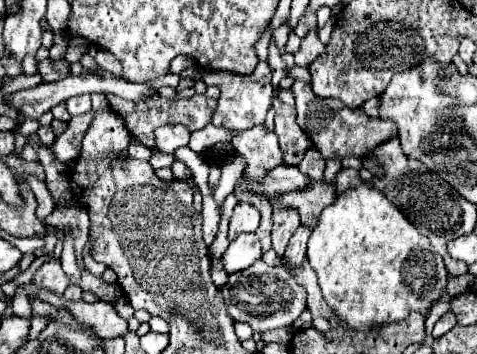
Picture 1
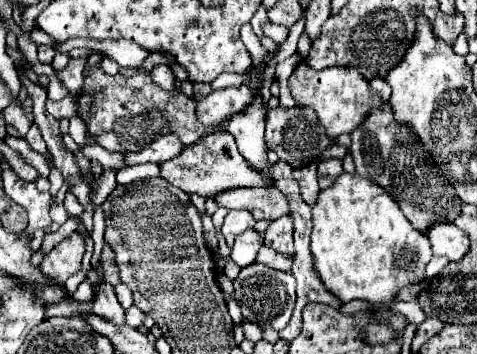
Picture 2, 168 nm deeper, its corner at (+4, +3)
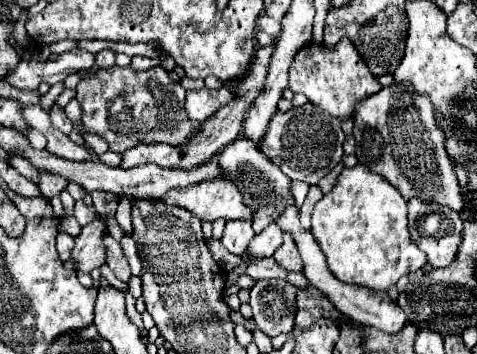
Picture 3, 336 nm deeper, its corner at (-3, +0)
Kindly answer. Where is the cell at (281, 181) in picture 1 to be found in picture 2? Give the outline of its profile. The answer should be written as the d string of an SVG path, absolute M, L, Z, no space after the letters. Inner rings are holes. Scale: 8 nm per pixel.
M210 132L210 134L204 134L196 144L184 148L184 152L180 152L180 156L176 156L176 160L168 160L164 164L160 164L160 170L162 170L162 178L168 180L172 186L192 194L200 194L200 196L216 196L220 192L226 192L226 190L232 190L232 188L246 188L246 186L266 186L266 184L272 184L272 180L264 174L260 174L256 168L252 168L246 158L238 152L236 148L236 142L234 138L228 134L228 132Z

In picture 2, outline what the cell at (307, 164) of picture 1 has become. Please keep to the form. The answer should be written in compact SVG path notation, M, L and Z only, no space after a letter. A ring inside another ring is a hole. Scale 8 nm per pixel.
M310 162L310 164L306 164L306 166L296 168L296 170L294 170L294 178L296 178L298 184L300 184L300 194L302 194L304 202L310 204L310 206L314 206L316 200L318 200L318 194L320 194L316 162Z

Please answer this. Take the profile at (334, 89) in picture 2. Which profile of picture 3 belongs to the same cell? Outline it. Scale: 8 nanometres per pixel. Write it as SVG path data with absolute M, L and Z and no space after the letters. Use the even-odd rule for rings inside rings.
M343 37L331 49L323 43L307 43L293 59L293 65L289 69L289 87L293 89L293 93L303 93L313 105L329 111L333 117L339 119L349 117L359 99L371 97L381 89L377 77L369 71L369 67L363 63L361 55L347 37Z

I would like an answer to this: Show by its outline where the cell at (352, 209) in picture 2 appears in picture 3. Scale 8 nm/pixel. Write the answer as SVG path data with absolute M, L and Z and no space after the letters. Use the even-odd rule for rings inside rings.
M361 163L341 171L335 187L315 205L311 221L311 233L327 257L329 271L343 283L387 291L399 277L427 263L423 251L409 239L405 199L387 179Z

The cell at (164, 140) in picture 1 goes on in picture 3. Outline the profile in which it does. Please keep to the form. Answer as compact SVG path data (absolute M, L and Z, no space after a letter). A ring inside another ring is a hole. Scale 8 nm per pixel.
M137 145L121 153L121 169L131 169L145 163L155 163L159 167L177 167L181 151L167 145Z

